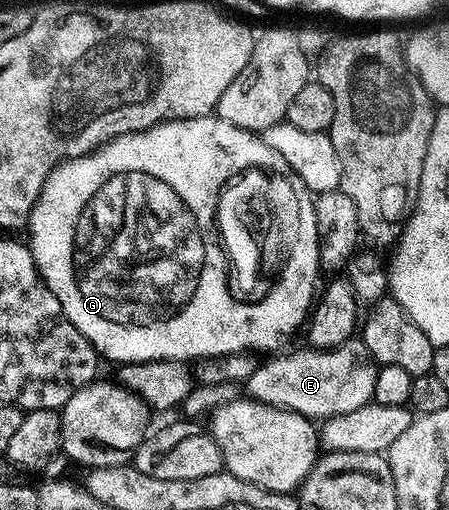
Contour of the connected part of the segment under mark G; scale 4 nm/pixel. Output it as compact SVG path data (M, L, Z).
M206 116L203 118L188 118L187 120L175 120L174 122L160 122L158 126L153 126L149 130L140 130L134 134L124 134L114 138L111 142L97 147L91 154L85 154L81 158L71 158L67 162L62 162L56 166L47 176L47 180L41 189L39 200L33 206L33 211L27 223L29 238L27 245L33 254L33 259L37 265L37 270L41 274L42 280L55 292L55 300L63 308L67 320L87 336L87 340L97 350L102 359L110 358L114 364L124 364L132 362L147 361L181 361L200 360L202 358L214 358L215 356L225 356L226 354L242 354L244 352L262 352L273 347L284 334L295 329L297 325L304 323L310 317L311 307L315 298L309 293L313 290L317 278L311 271L305 270L300 274L300 267L306 260L316 259L317 244L311 241L303 251L303 255L298 255L294 259L294 266L287 269L285 278L281 284L265 299L261 306L252 306L251 303L237 303L231 298L229 291L230 271L227 269L227 255L222 247L221 239L217 232L217 201L219 192L223 184L231 176L243 169L251 169L255 164L281 164L283 156L275 152L265 143L264 137L260 133L243 128L235 128L235 124L227 124L227 120L216 116Z

